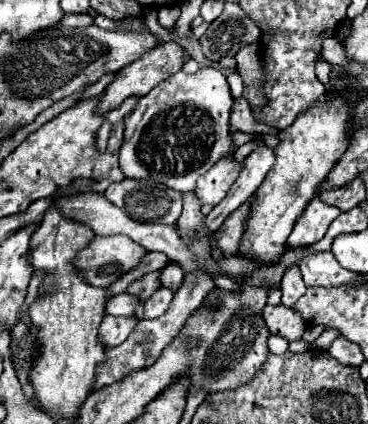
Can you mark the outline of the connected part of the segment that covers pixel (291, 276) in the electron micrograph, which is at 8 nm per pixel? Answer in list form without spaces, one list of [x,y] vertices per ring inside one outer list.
[[[299,267],[295,269],[287,269],[283,281],[281,281],[281,293],[283,293],[283,299],[281,303],[285,307],[293,307],[295,301],[305,293],[305,283],[301,279],[301,271]]]

